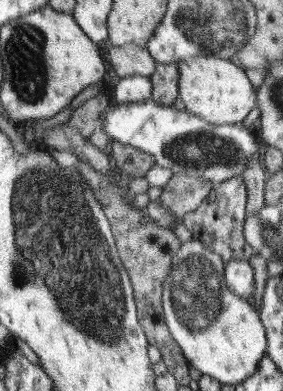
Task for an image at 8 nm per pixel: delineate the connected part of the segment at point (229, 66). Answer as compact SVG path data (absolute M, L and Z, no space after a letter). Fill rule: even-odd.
M199 55L189 57L185 61L177 61L180 74L180 96L179 99L185 104L189 113L195 114L213 125L235 125L242 123L253 108L257 95L253 84L249 81L247 74L237 66L231 59L222 59L215 55Z

